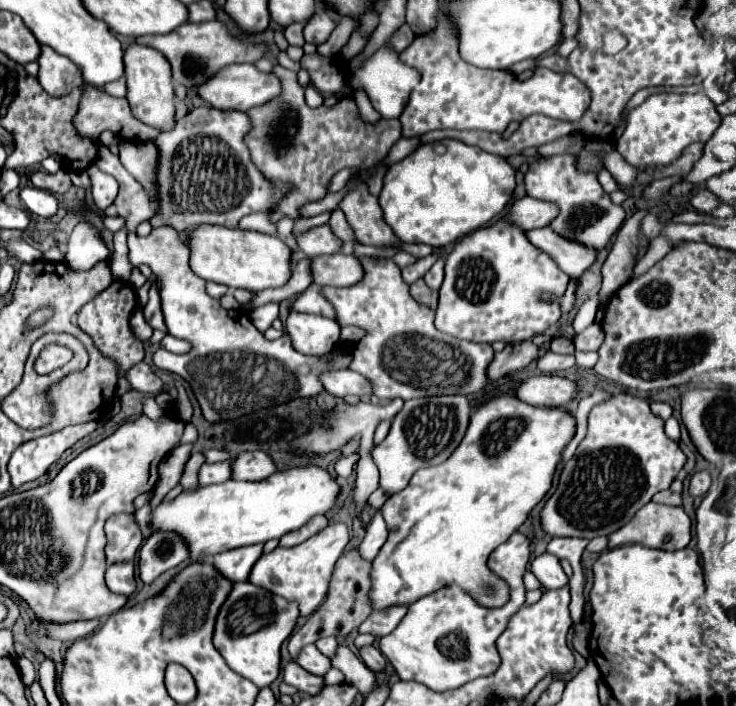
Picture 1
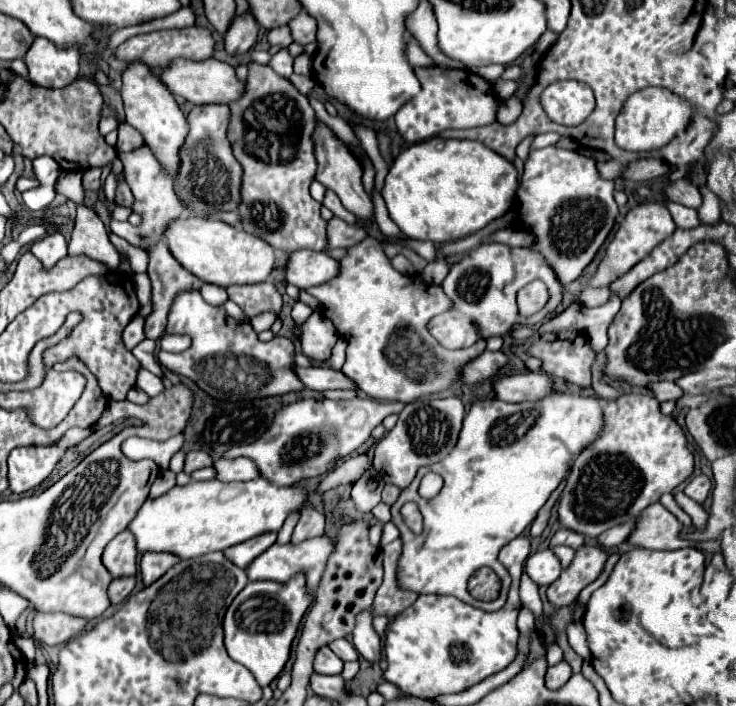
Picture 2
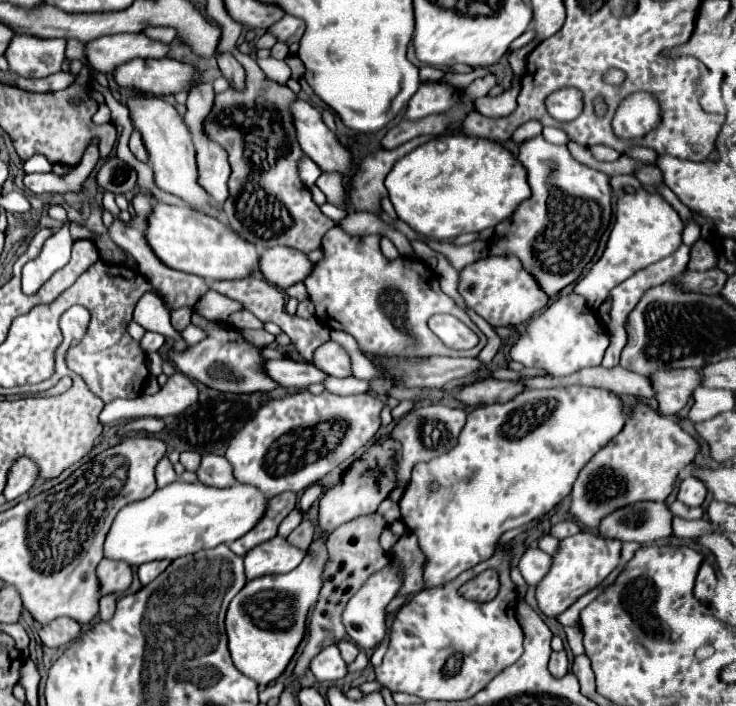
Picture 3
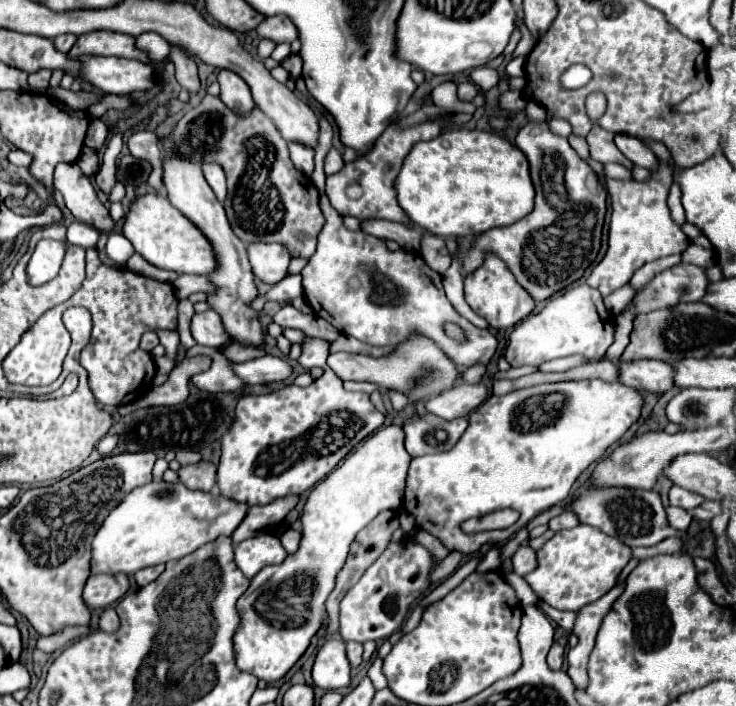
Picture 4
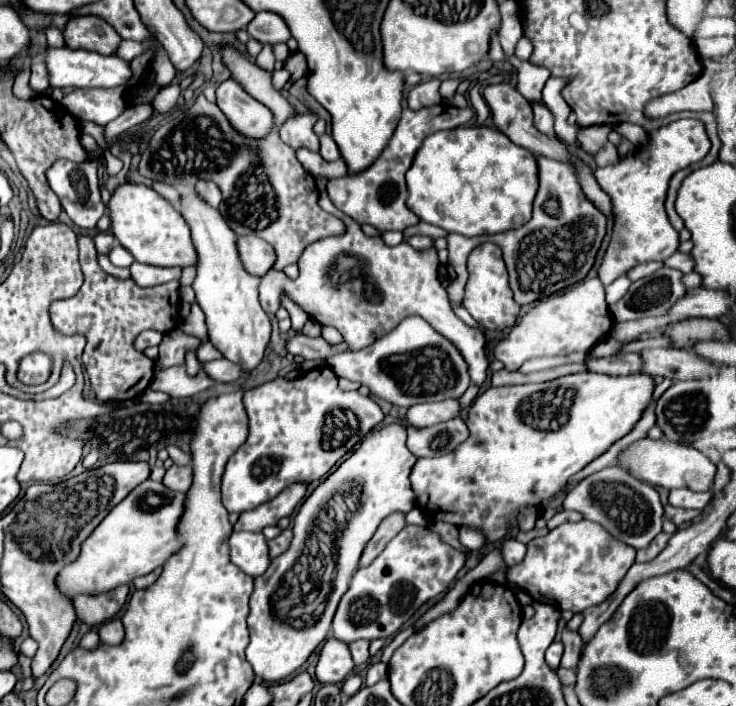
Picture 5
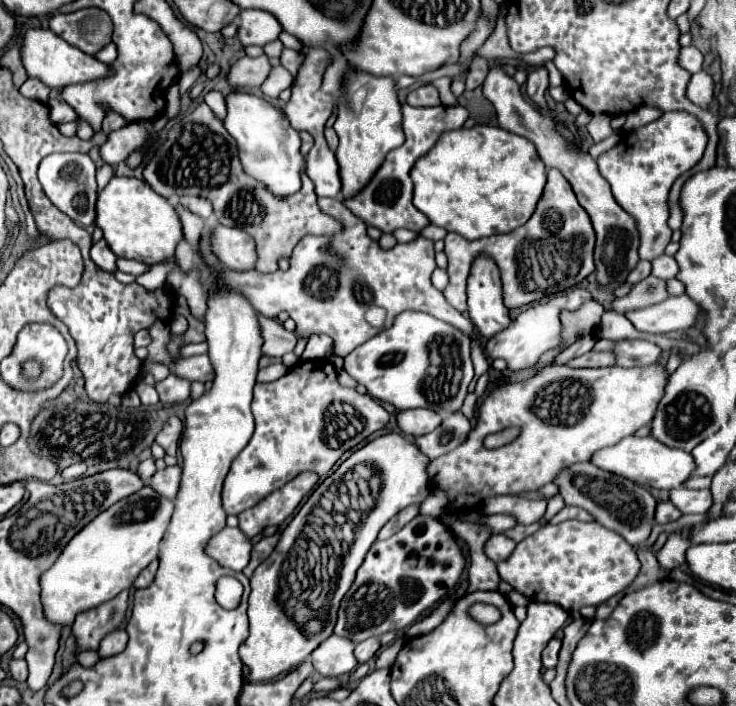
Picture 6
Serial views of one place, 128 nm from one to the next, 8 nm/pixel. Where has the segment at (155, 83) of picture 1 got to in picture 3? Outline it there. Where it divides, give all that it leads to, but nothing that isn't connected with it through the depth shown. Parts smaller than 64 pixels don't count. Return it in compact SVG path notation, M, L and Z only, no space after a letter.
M136 96L136 98L128 100L128 108L130 108L134 128L140 130L140 134L144 138L144 144L148 148L156 186L160 190L168 192L168 194L178 196L192 210L198 210L198 212L202 212L206 216L212 216L212 218L220 218L220 210L212 206L210 194L198 184L196 148L192 144L188 126L180 118L180 114L174 110L174 106L170 106L162 100L154 100L152 96L146 96L146 98Z

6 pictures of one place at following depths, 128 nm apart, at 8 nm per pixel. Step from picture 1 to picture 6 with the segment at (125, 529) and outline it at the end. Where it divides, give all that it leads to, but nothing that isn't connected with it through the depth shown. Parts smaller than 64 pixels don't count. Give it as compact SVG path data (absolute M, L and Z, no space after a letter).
M128 590L100 604L92 612L76 616L76 622L72 624L74 656L78 656L84 650L98 650L102 638L106 638L110 632L118 630L124 624L126 608L128 608Z

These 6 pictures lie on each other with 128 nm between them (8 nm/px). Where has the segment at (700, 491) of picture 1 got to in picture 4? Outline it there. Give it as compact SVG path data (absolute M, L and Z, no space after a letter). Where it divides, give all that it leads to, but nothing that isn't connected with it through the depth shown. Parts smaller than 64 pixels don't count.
M676 486L670 488L670 506L690 510L690 508L700 506L702 502L704 502L704 496L700 496L700 494L694 494L694 492L688 492L684 488L676 488Z

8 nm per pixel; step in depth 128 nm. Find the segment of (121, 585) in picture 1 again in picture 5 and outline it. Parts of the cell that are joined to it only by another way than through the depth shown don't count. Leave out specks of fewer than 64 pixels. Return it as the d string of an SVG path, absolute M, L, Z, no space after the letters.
M110 620L108 624L102 624L98 628L98 634L100 634L100 642L102 644L108 644L108 646L116 646L124 640L124 628L122 628L122 622L120 620Z

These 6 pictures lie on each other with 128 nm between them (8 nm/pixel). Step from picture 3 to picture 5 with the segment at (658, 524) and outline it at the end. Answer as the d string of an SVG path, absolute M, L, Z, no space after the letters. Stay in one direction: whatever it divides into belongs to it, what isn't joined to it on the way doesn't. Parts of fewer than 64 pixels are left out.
M608 466L600 472L594 472L586 476L582 482L578 482L568 494L564 502L566 510L582 512L586 520L598 522L604 526L612 536L618 540L630 544L632 548L646 548L656 534L662 532L662 504L658 492L640 480L636 480L632 474L618 466Z

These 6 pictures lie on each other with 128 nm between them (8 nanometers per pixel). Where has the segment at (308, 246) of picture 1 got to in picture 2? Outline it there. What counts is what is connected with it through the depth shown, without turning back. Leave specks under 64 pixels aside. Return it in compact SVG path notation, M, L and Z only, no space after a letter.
M340 218L328 222L328 246L330 248L350 248L366 238L366 228L362 224L344 224Z

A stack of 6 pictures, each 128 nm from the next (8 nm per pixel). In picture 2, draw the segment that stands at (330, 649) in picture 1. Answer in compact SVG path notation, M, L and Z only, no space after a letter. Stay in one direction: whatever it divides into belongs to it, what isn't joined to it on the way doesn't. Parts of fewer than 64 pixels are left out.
M346 638L334 640L334 642L330 644L330 648L332 648L332 652L336 652L336 656L338 656L340 660L344 660L344 662L348 662L348 660L358 660L358 658L360 658L360 654L358 654L358 650L354 648L354 644L348 642Z

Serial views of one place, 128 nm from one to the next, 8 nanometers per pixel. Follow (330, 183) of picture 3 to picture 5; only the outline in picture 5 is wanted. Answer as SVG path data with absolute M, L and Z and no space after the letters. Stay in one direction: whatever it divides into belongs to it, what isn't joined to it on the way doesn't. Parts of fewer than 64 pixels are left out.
M322 134L322 136L320 136L320 156L322 156L324 160L328 160L328 162L340 158L338 146L336 146L336 142L332 140L330 134Z

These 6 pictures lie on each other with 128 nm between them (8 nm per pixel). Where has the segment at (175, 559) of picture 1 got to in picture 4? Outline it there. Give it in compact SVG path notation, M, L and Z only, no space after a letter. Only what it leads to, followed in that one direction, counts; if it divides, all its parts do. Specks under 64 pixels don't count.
M152 566L152 568L144 568L144 570L136 572L134 578L136 578L138 586L146 586L146 584L154 582L162 572L164 572L164 566Z

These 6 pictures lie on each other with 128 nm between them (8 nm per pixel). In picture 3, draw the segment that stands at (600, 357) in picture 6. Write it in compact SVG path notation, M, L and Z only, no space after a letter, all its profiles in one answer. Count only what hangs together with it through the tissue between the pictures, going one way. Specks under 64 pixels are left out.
M664 370L664 372L654 372L650 374L652 386L656 390L656 400L658 400L658 410L662 414L676 414L680 412L694 388L698 388L700 374L696 370Z

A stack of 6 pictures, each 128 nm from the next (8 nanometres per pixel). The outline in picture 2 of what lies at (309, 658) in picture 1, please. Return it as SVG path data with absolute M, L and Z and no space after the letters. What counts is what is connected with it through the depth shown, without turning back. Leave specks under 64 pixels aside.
M320 648L320 652L314 658L314 672L318 674L340 674L342 672L344 662L328 648Z

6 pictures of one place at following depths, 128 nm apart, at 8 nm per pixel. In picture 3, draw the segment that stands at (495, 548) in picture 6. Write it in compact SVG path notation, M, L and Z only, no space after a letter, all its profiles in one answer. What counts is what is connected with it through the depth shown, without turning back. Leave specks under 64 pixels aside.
M528 548L522 554L518 568L520 568L520 574L526 580L526 584L534 588L540 582L540 578L544 576L544 572L548 572L550 556L546 552L540 552L538 548Z

